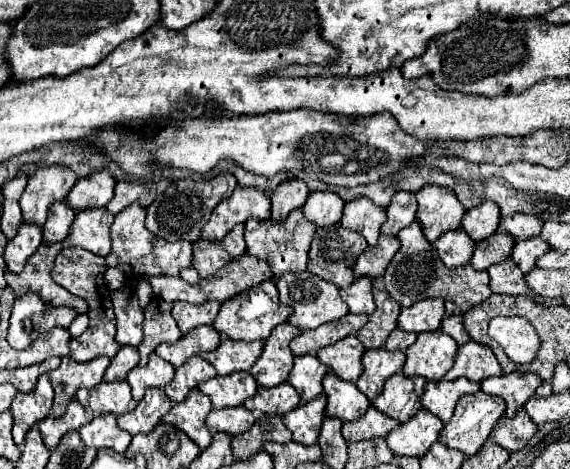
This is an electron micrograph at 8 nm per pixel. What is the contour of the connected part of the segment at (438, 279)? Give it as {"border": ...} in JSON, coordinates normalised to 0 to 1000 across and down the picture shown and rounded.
{"border":[[[733,473],[712,482],[698,499],[698,507],[702,507],[705,525],[702,525],[698,542],[688,550],[674,588],[656,597],[656,614],[677,618],[684,627],[684,635],[691,635],[702,652],[716,657],[733,640],[775,631],[782,640],[782,670],[818,670],[818,661],[849,644],[860,631],[856,580],[839,580],[825,563],[818,563],[818,567],[807,567],[807,588],[796,588],[793,576],[786,576],[775,563],[765,533],[758,529],[758,518],[740,499],[740,486]]]}

